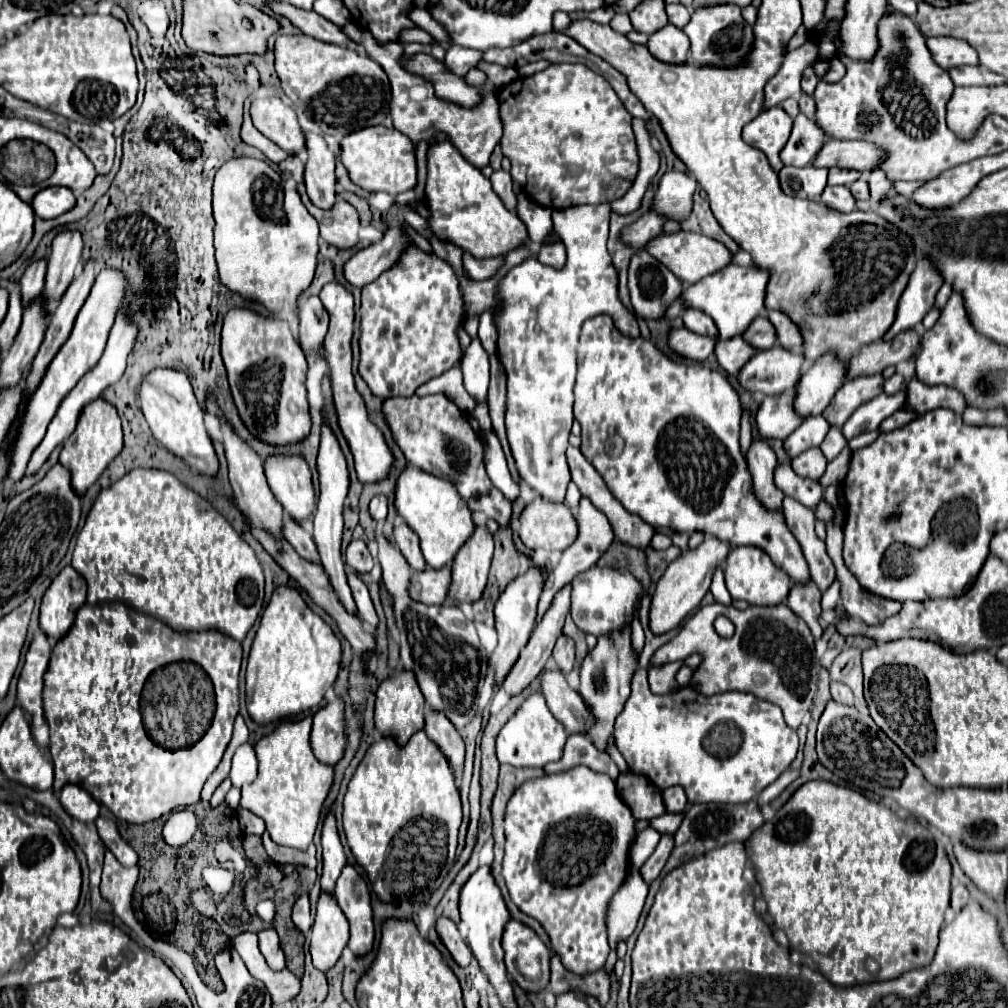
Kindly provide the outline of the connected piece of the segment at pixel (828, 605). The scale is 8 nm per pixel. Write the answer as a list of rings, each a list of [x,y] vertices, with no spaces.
[[[834,580],[834,584],[824,592],[824,612],[832,610],[840,600],[840,582]]]

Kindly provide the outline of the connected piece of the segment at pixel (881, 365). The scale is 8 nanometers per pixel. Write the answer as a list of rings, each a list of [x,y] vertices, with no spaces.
[[[906,330],[890,342],[878,340],[874,344],[868,344],[848,360],[846,378],[858,378],[858,374],[870,376],[882,372],[886,366],[896,366],[898,362],[904,362],[914,352],[918,352],[918,346],[920,334],[916,330]]]

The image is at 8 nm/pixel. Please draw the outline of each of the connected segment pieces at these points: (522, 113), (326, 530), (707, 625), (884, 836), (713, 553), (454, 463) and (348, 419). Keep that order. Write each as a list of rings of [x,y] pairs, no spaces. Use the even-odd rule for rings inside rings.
[[[552,64],[542,72],[536,72],[528,78],[518,78],[518,80],[510,82],[508,86],[502,86],[498,90],[498,102],[500,102],[500,118],[502,118],[502,124],[504,124],[502,152],[512,162],[512,168],[510,168],[512,180],[518,182],[520,188],[540,206],[546,206],[546,208],[552,208],[552,210],[562,210],[562,208],[570,208],[570,206],[578,206],[578,204],[600,204],[602,200],[620,198],[632,186],[636,172],[638,172],[638,152],[636,152],[634,132],[632,132],[632,124],[630,124],[632,116],[626,112],[620,98],[614,94],[612,86],[600,74],[594,74],[590,68],[586,68],[582,64]]]
[[[322,418],[322,430],[320,430],[320,450],[318,450],[318,480],[320,480],[320,496],[318,496],[318,508],[316,508],[316,516],[314,516],[314,540],[318,544],[318,552],[320,552],[320,560],[322,566],[330,578],[330,584],[334,586],[334,592],[338,594],[338,600],[346,606],[348,614],[358,614],[356,606],[354,606],[354,598],[350,594],[348,582],[346,582],[346,572],[344,572],[344,562],[342,562],[342,550],[340,550],[340,542],[342,542],[342,528],[344,528],[344,518],[342,518],[342,508],[344,508],[344,498],[348,494],[348,486],[350,486],[350,478],[348,478],[348,470],[346,470],[346,458],[340,450],[338,438],[332,432],[332,428],[326,424],[326,418]]]
[[[710,604],[702,606],[684,622],[682,630],[654,654],[652,664],[675,662],[690,654],[700,654],[702,662],[694,670],[690,682],[698,692],[706,696],[728,690],[750,692],[762,700],[778,704],[784,712],[786,724],[796,730],[816,694],[816,664],[808,662],[808,650],[812,650],[812,646],[814,638],[810,628],[786,604],[748,606],[746,610]],[[718,616],[726,616],[734,624],[736,632],[732,638],[722,638],[715,632],[714,620]]]
[[[812,780],[802,784],[790,800],[776,812],[776,816],[760,826],[760,830],[754,830],[754,834],[744,842],[746,852],[750,854],[750,862],[756,872],[756,882],[762,888],[762,898],[768,904],[768,914],[774,920],[774,926],[778,930],[784,930],[790,942],[790,948],[810,956],[818,970],[824,974],[824,978],[834,984],[834,986],[854,986],[854,984],[870,984],[870,982],[880,982],[880,980],[894,980],[902,976],[904,972],[910,972],[914,968],[928,966],[934,958],[936,946],[938,946],[938,932],[944,922],[944,912],[950,904],[950,876],[952,868],[948,862],[946,852],[942,854],[942,844],[940,838],[926,826],[914,822],[912,818],[900,820],[890,808],[884,808],[860,792],[840,788],[832,782],[826,780]]]
[[[706,536],[704,542],[688,552],[682,552],[676,560],[672,560],[664,572],[664,576],[658,580],[654,596],[652,596],[652,606],[650,606],[650,630],[654,634],[668,632],[676,628],[692,610],[698,608],[702,602],[704,594],[710,590],[712,576],[718,566],[726,562],[726,554],[730,554],[732,544],[730,542],[720,542],[714,536]]]
[[[444,394],[424,398],[388,398],[384,402],[384,414],[406,460],[428,474],[450,480],[456,486],[458,494],[468,502],[475,525],[486,524],[487,518],[496,520],[500,528],[506,528],[510,524],[512,504],[498,488],[494,488],[486,474],[482,438],[472,430],[468,416],[458,410],[458,406],[450,398],[446,398]]]
[[[330,282],[322,288],[320,300],[324,308],[330,314],[330,328],[324,340],[324,358],[330,366],[330,378],[332,378],[332,390],[334,390],[334,402],[338,410],[338,424],[348,440],[348,446],[354,454],[358,480],[362,484],[366,482],[380,482],[382,478],[388,478],[390,474],[390,462],[394,462],[394,454],[390,454],[390,446],[386,446],[386,438],[382,430],[378,430],[376,424],[370,422],[366,402],[356,390],[354,374],[352,374],[352,336],[354,336],[354,296],[348,288],[344,288],[340,282]]]

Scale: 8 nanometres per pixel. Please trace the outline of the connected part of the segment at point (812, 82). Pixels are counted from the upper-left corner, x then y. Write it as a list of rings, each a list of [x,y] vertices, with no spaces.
[[[808,66],[806,70],[804,70],[804,76],[802,76],[802,92],[806,92],[806,94],[814,94],[814,88],[816,88],[816,84],[818,84],[818,78],[816,78],[816,74],[814,74],[814,70],[812,70],[812,66]]]

